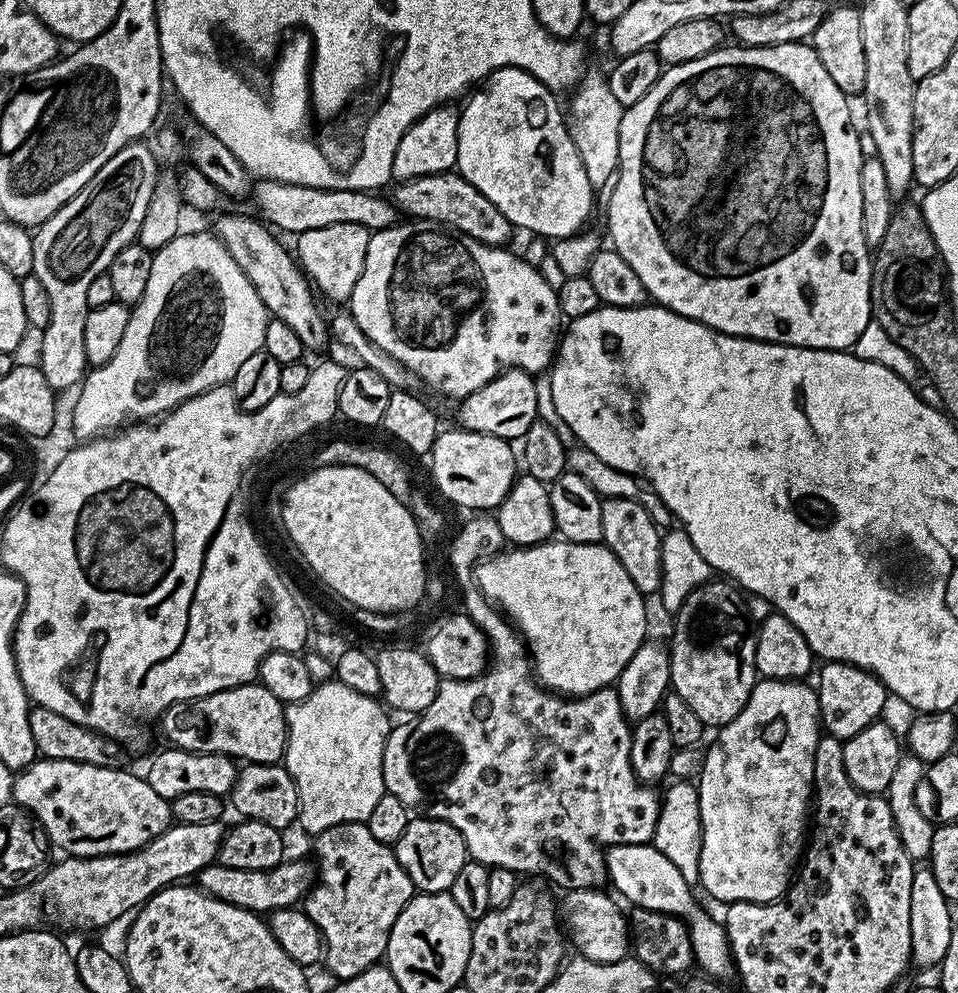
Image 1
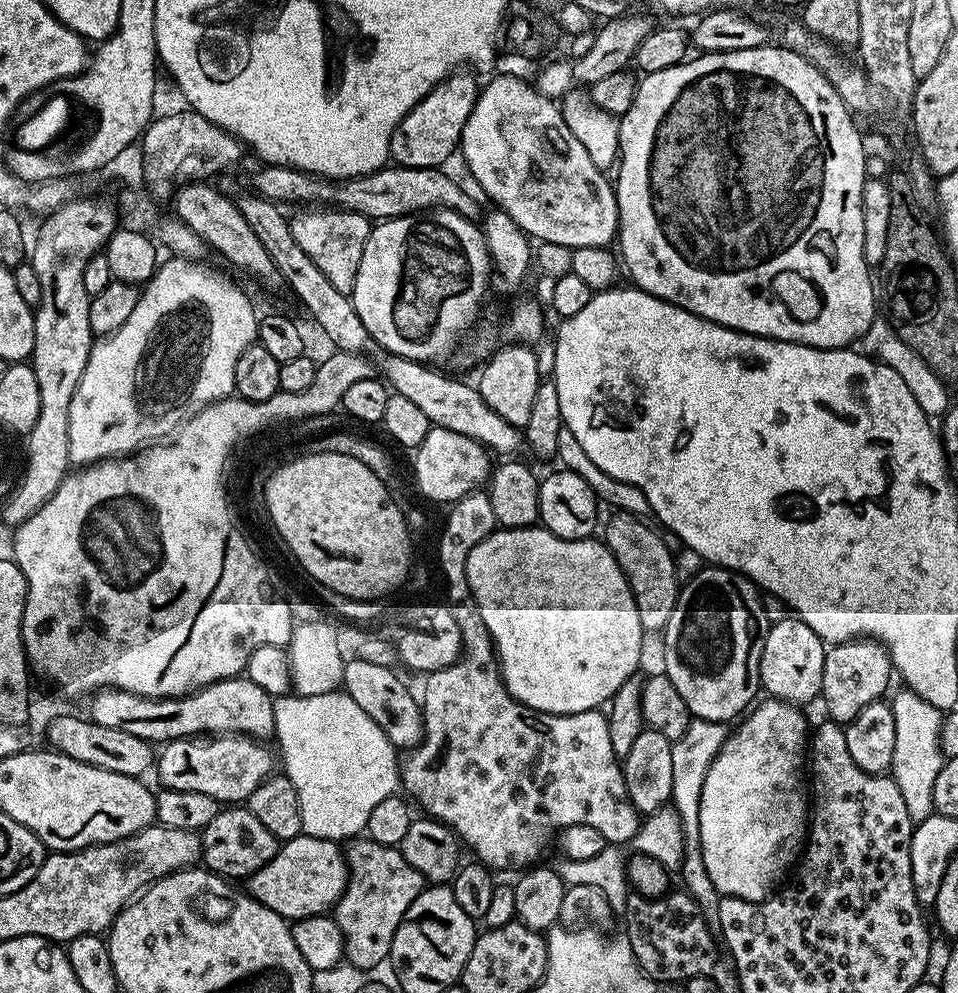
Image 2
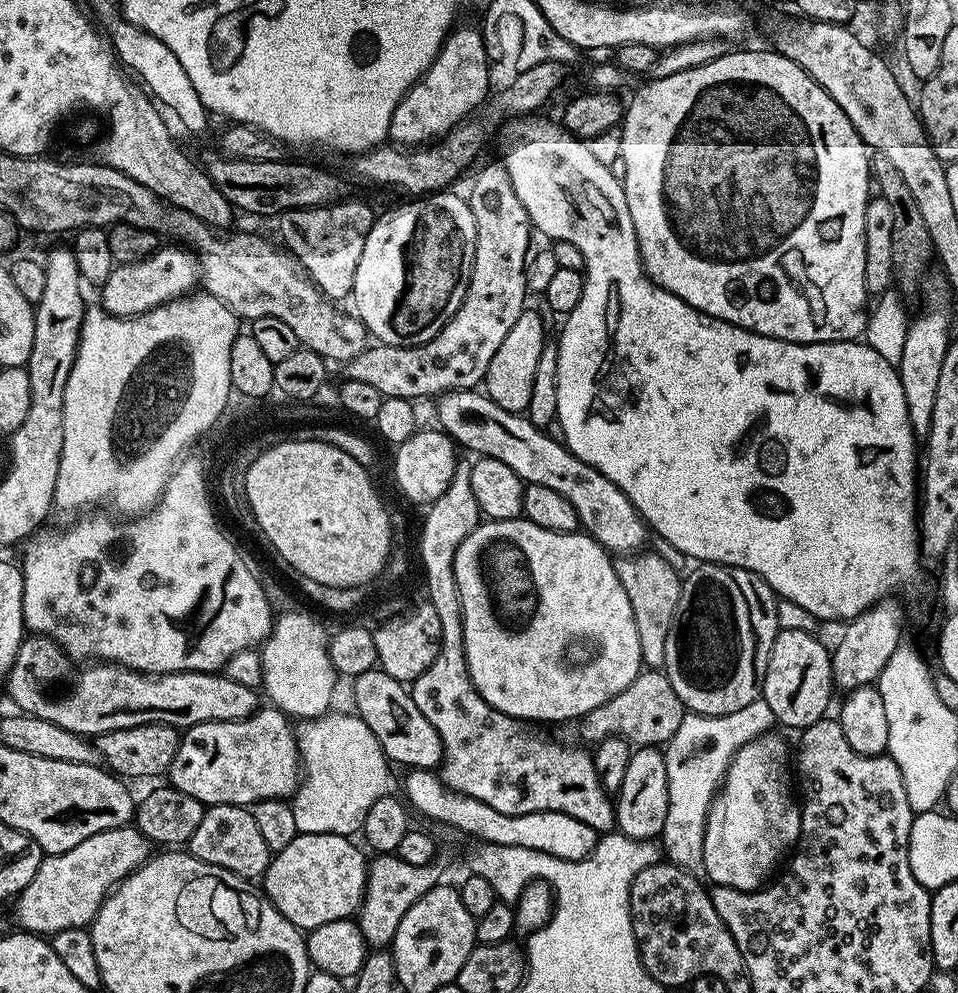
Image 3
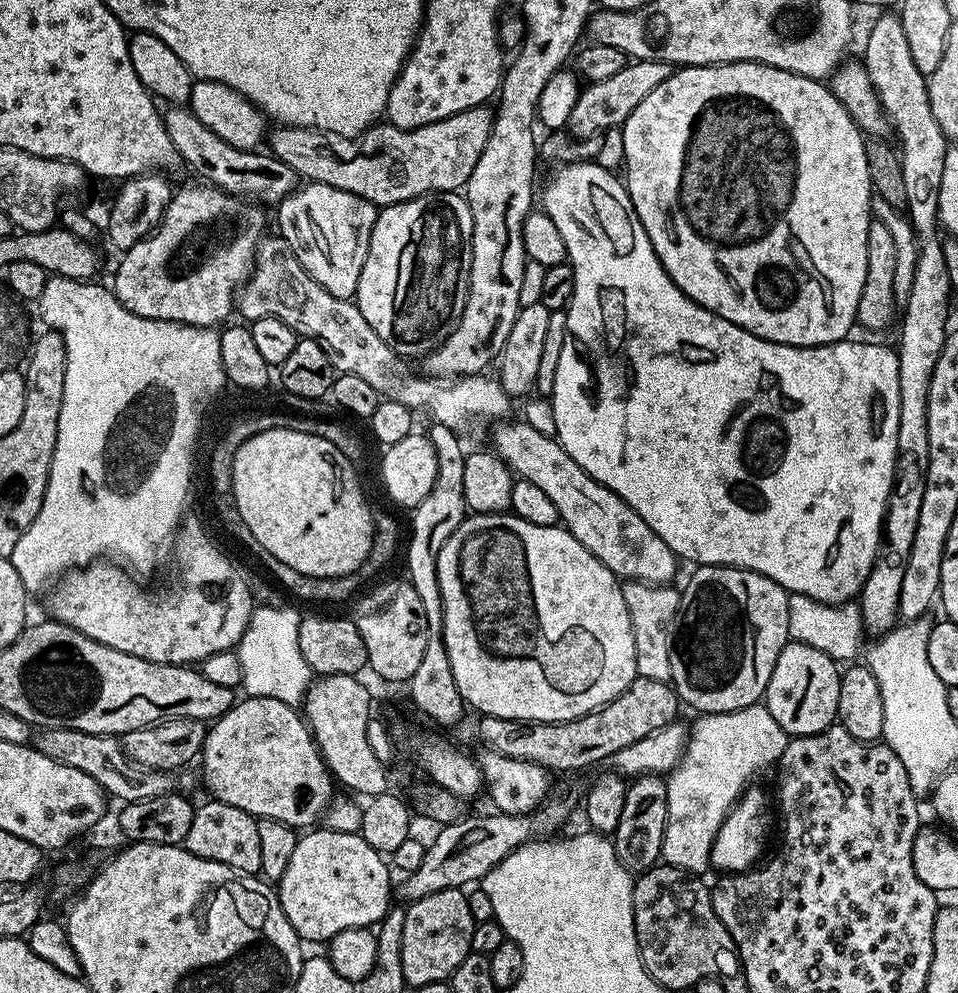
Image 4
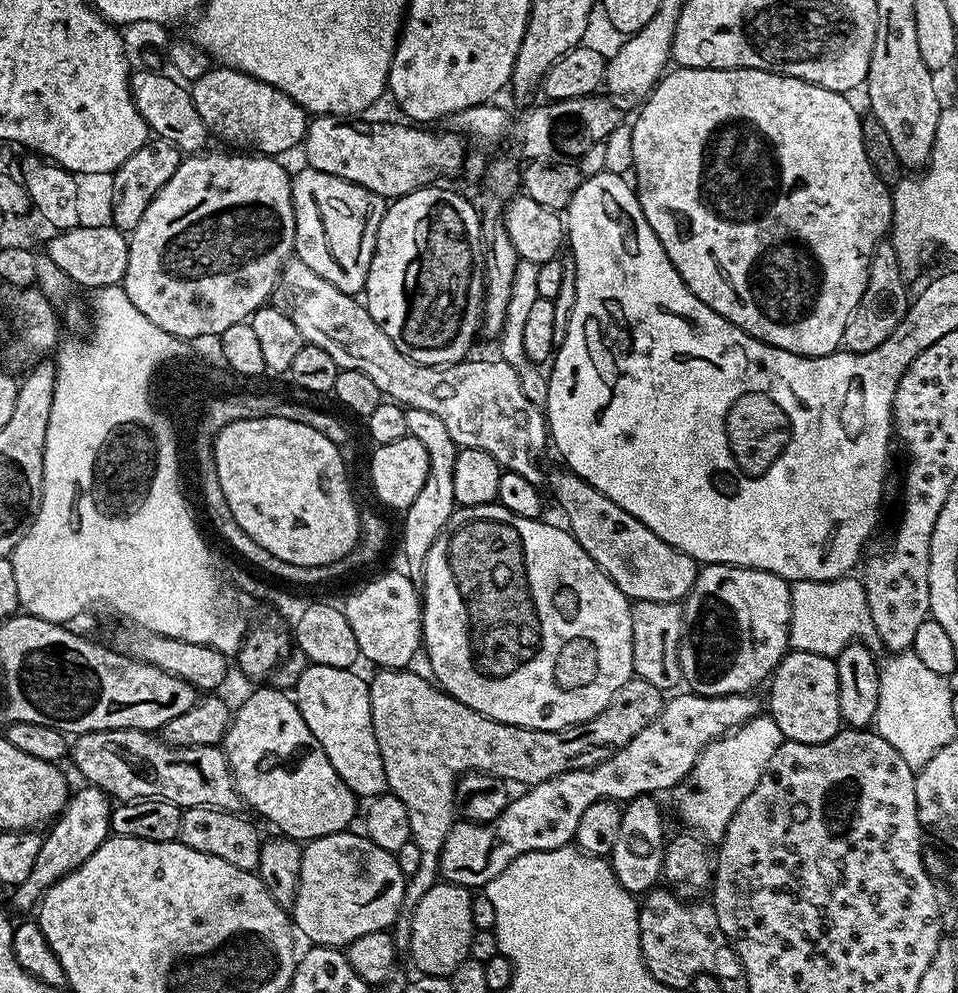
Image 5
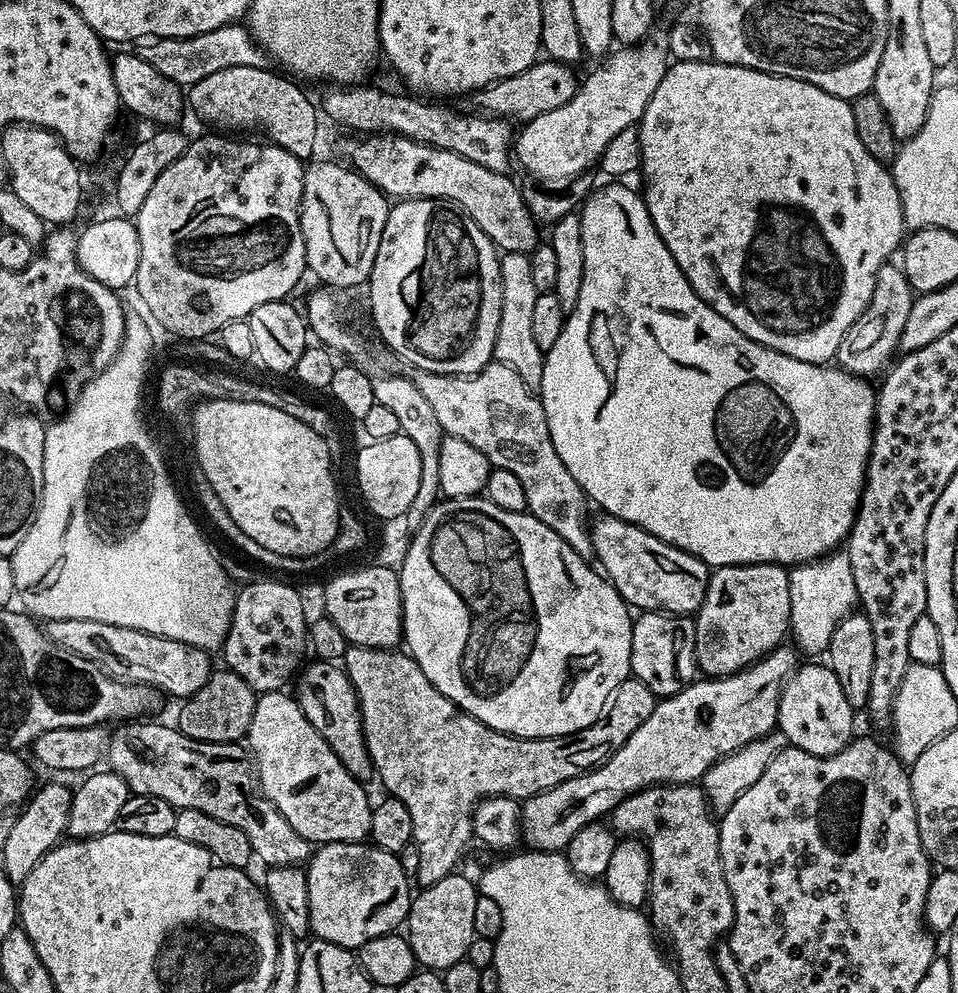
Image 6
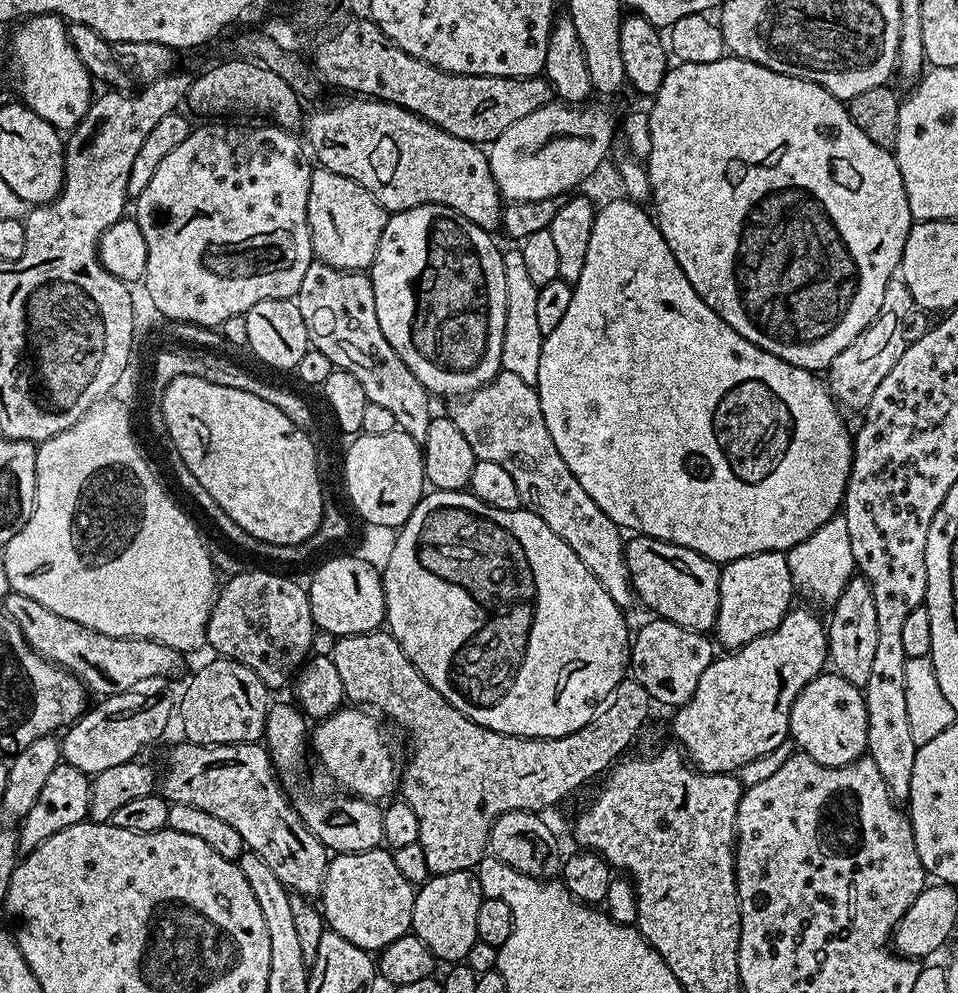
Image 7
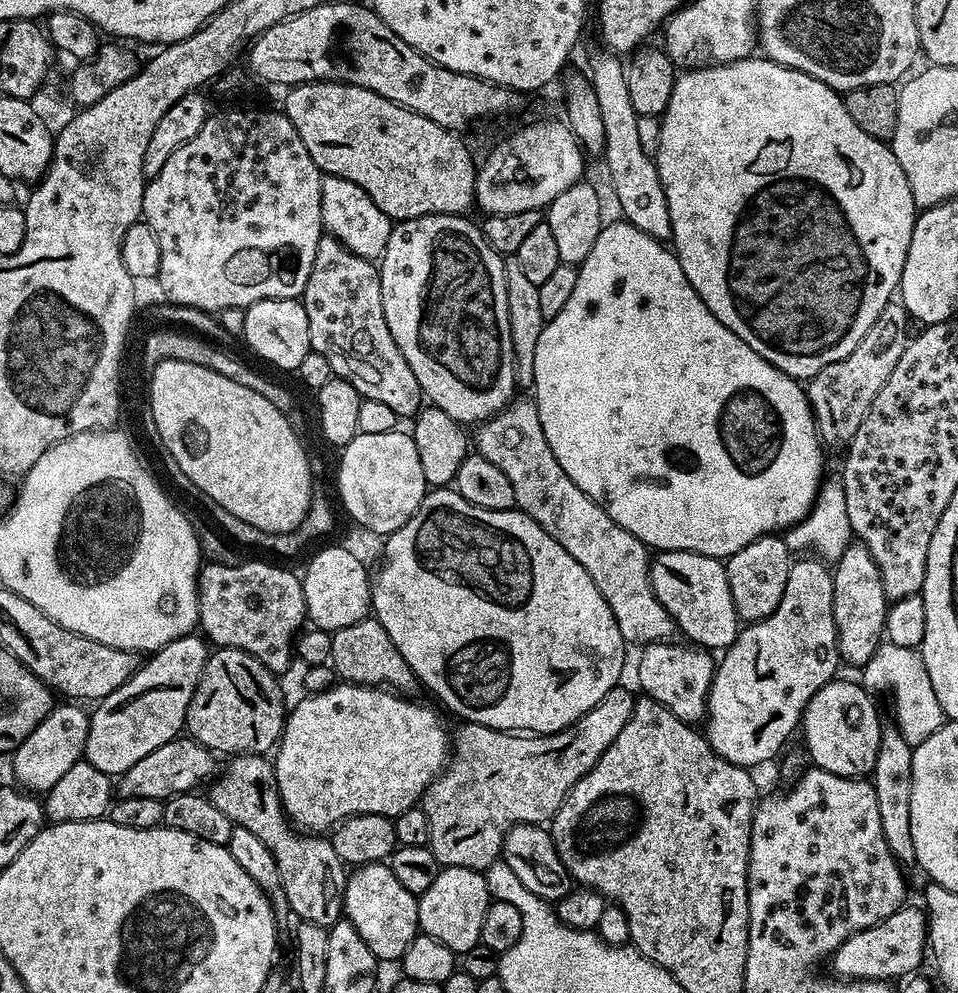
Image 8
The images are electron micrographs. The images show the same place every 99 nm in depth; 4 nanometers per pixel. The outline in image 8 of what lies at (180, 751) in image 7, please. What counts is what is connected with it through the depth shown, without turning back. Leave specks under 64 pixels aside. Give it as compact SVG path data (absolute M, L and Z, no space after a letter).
M263 755L233 756L227 761L228 773L217 775L211 785L210 798L226 818L230 818L233 825L238 828L250 830L264 843L270 846L270 854L274 854L274 862L278 862L280 871L280 885L286 894L286 902L290 902L290 910L297 921L313 924L330 929L342 919L344 910L344 886L346 883L346 865L338 858L331 839L320 834L301 834L294 830L278 794L276 770L271 763L268 764Z

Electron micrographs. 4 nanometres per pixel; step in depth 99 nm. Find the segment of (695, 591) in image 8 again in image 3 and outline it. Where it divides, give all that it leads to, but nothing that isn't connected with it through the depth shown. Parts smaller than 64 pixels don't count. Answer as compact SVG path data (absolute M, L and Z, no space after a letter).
M480 390L445 392L435 404L436 416L440 419L439 427L447 432L459 447L461 444L462 447L469 448L470 451L476 452L477 457L489 456L506 462L506 466L510 466L510 470L514 470L514 474L518 474L525 485L537 484L550 486L550 490L558 490L558 494L562 494L562 498L566 498L566 502L574 506L574 514L578 514L580 519L580 528L587 535L593 536L608 553L630 556L647 545L644 543L647 542L648 536L650 537L650 529L636 507L628 501L626 494L622 494L622 490L618 490L618 486L614 486L614 482L610 482L610 478L603 476L594 466L579 460L563 443L550 438L545 429L534 427L527 415L502 410L502 406L498 406Z

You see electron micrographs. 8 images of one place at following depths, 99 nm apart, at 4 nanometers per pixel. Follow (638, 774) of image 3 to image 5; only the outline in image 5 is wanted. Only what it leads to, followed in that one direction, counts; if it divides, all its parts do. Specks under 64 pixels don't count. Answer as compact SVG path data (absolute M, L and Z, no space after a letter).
M655 795L639 796L627 801L622 808L622 826L618 826L618 838L614 841L614 850L610 863L618 882L628 892L647 894L657 887L664 870L664 816L660 813L660 804Z

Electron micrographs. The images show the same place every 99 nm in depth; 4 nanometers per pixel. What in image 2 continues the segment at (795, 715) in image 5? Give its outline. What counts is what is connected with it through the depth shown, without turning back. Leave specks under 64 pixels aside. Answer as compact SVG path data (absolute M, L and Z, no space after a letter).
M785 618L771 625L762 646L760 659L760 687L771 699L805 706L819 697L822 690L822 662L826 645L823 640L798 618Z

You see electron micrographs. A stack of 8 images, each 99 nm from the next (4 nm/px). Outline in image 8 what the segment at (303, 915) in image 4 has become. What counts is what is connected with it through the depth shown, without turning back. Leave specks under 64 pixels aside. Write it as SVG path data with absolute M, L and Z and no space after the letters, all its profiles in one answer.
M387 863L361 864L353 872L356 873L347 877L344 886L343 915L352 923L354 930L362 934L362 942L370 946L377 961L399 961L406 946L410 946L418 934L418 897L394 878Z

